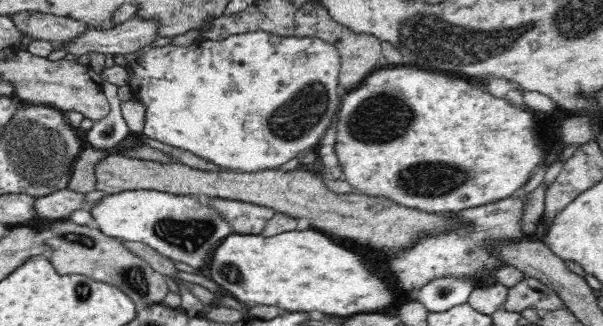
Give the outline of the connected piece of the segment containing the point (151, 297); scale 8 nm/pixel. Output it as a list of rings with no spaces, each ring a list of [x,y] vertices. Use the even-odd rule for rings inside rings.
[[[60,219],[50,224],[49,233],[42,235],[40,241],[52,250],[50,262],[58,274],[84,274],[94,280],[108,282],[128,294],[138,309],[146,310],[148,306],[163,304],[166,296],[174,289],[165,275],[129,250],[124,241],[105,236],[98,228],[78,226],[71,219]]]

